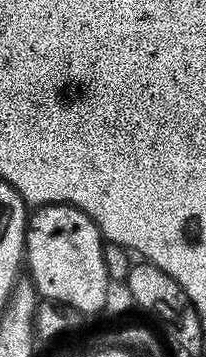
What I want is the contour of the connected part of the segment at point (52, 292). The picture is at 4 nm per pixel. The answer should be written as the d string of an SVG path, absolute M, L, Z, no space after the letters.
M38 206L28 215L24 256L27 274L29 270L28 277L38 295L58 307L97 314L108 304L111 283L107 264L103 264L104 251L101 229L79 208Z

